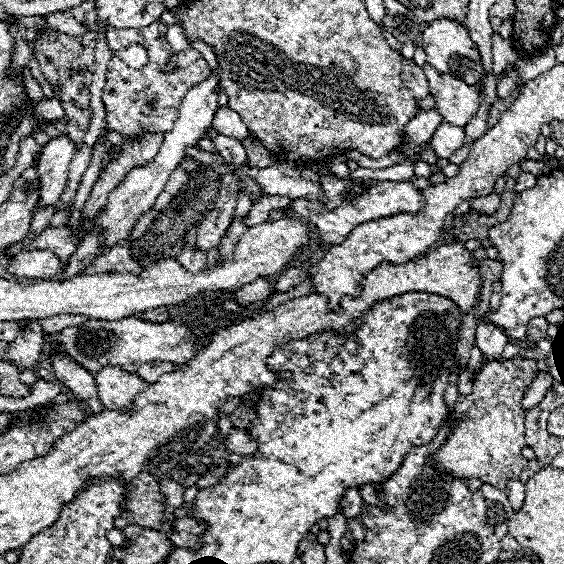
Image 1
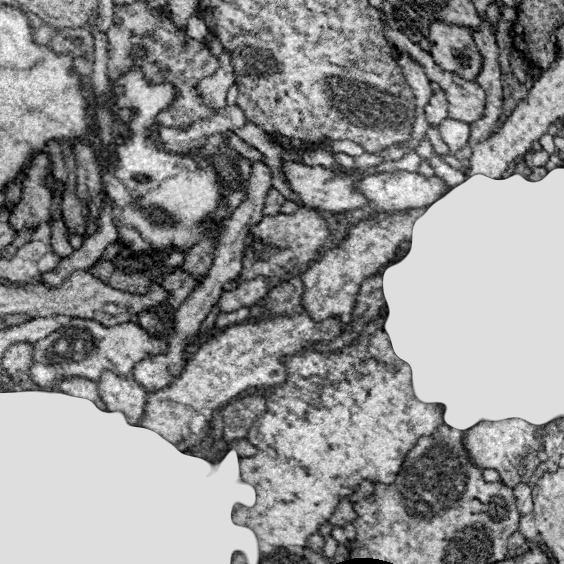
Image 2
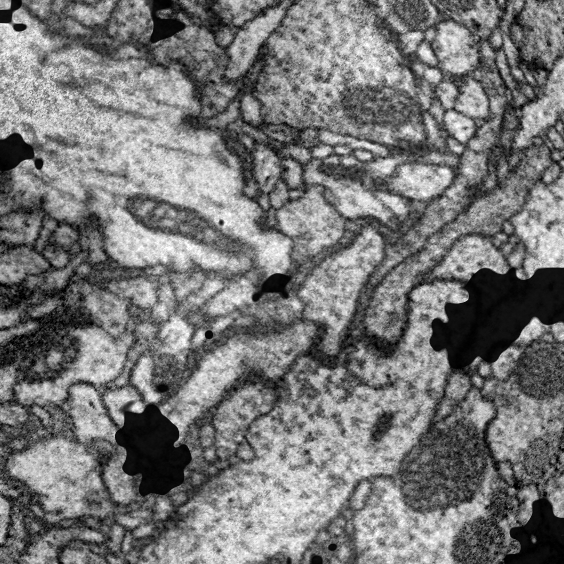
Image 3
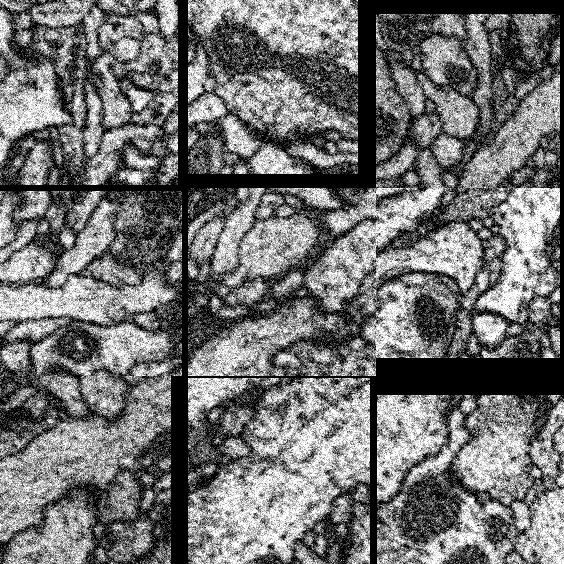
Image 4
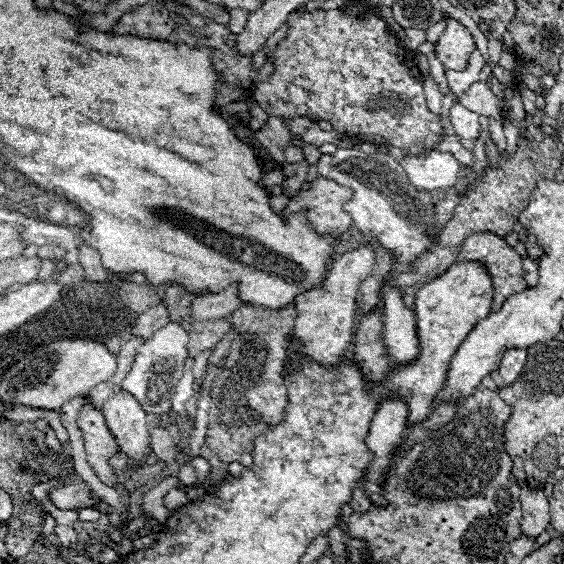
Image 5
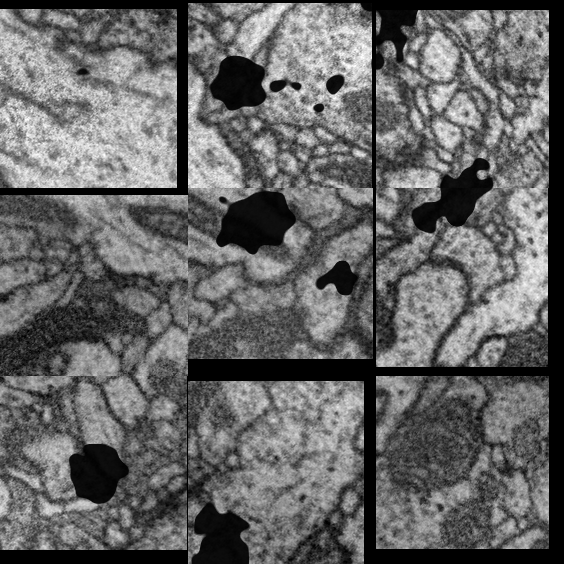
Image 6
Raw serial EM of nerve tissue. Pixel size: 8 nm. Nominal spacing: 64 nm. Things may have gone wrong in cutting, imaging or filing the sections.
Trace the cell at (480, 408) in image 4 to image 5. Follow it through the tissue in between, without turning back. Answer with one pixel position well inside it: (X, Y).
(544, 400)

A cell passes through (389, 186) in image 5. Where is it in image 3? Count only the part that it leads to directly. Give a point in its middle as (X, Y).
(349, 185)

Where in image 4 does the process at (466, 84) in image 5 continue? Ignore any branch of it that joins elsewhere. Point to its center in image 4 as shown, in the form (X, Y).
(425, 130)

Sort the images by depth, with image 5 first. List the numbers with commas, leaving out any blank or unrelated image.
5, 6, 3, 2, 4, 1

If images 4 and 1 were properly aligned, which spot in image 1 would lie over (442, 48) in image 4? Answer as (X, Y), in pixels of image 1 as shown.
(447, 35)

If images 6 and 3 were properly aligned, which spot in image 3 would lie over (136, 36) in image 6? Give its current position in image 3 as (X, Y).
(147, 27)

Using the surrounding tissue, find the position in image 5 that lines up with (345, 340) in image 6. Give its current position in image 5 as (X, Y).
(349, 357)

